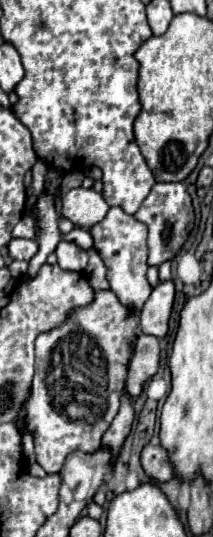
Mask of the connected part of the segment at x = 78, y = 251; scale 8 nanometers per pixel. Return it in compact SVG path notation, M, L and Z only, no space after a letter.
M60 240L58 242L56 256L58 256L58 264L64 270L84 272L86 266L88 266L88 252L82 250L80 246L76 246L74 242L68 242L68 240Z

